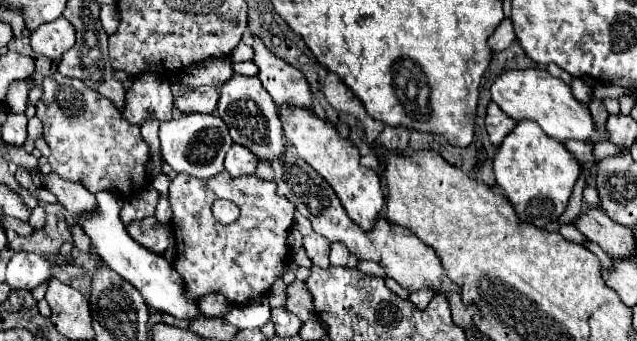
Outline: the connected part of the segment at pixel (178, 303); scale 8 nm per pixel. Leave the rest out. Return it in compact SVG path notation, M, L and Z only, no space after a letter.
M105 190L105 192L97 194L97 202L99 202L99 208L93 214L81 216L81 226L83 226L85 234L91 238L91 248L95 250L95 254L101 256L103 264L109 266L111 270L115 270L127 282L131 282L143 294L147 306L151 306L153 310L167 312L167 314L171 314L175 318L183 318L183 320L193 320L197 316L203 316L197 302L193 298L187 298L183 278L175 270L173 262L165 260L159 254L153 254L151 250L147 250L147 248L139 246L135 240L131 240L131 236L127 234L125 226L119 220L119 210L123 206L121 198L117 194L111 194L109 190Z

